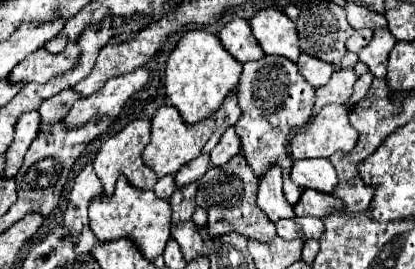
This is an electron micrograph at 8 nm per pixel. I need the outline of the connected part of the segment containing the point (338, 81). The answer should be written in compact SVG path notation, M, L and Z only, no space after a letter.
M339 69L331 75L331 81L323 87L317 89L317 101L313 107L313 113L319 113L319 109L323 109L323 105L345 105L349 103L351 95L353 95L353 85L359 77L355 75L353 69Z

